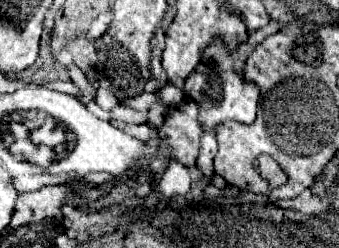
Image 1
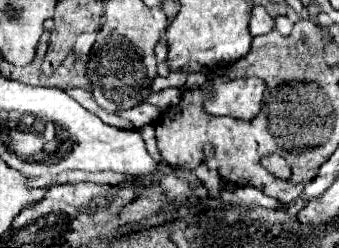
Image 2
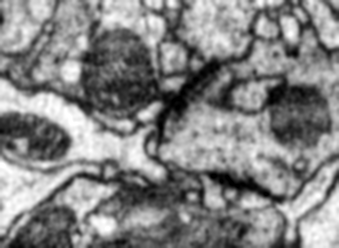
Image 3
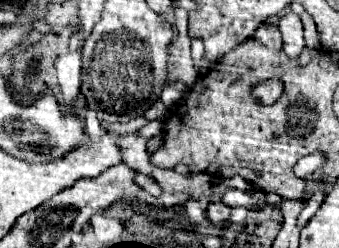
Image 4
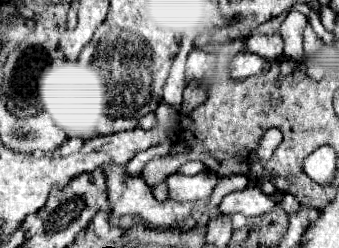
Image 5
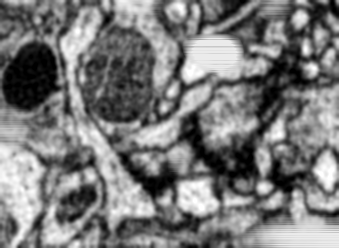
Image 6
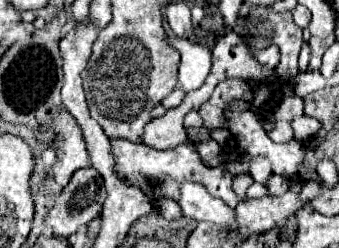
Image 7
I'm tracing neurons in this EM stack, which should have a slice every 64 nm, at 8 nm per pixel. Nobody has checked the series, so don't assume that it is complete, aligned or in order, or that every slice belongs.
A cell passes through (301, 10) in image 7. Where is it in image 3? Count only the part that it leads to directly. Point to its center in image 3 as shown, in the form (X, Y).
(290, 28)

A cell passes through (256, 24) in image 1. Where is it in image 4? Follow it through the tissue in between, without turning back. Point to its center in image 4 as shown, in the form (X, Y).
(270, 38)

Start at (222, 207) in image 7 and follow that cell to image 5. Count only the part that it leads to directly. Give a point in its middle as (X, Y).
(182, 189)

